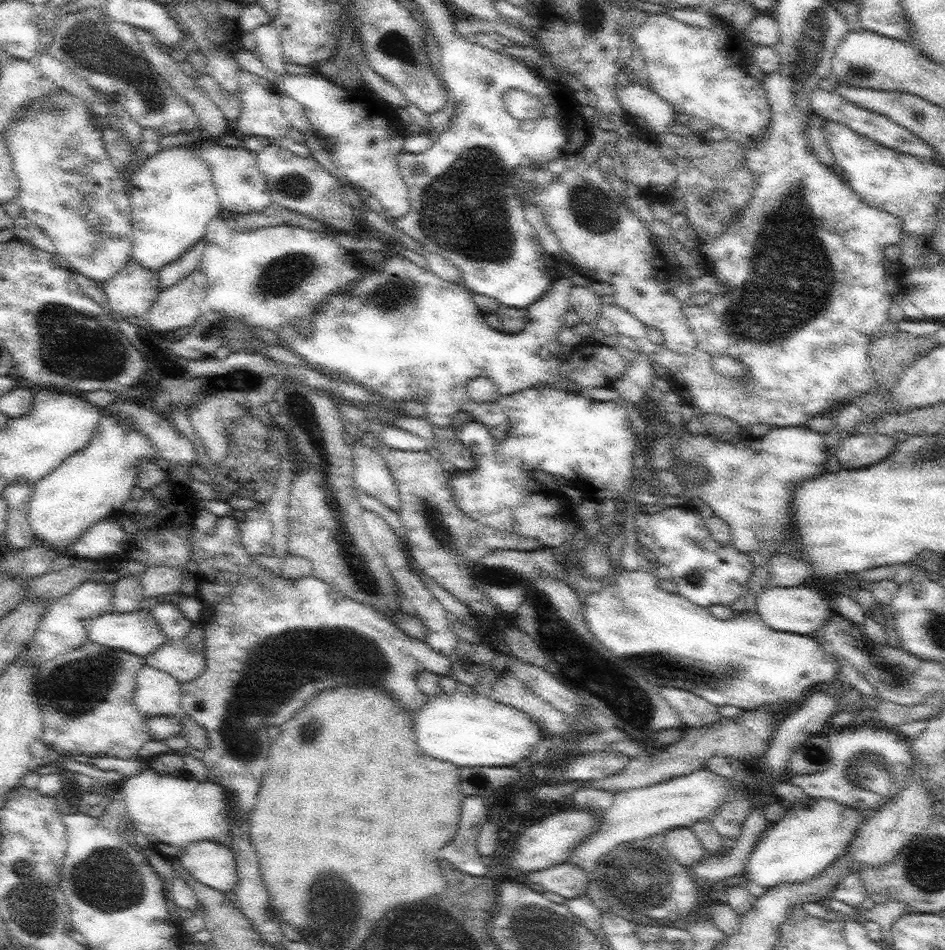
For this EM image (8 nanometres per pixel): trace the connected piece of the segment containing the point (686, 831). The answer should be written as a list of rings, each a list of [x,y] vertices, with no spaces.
[[[691,826],[670,829],[663,837],[668,853],[688,868],[692,868],[707,856],[704,845]]]

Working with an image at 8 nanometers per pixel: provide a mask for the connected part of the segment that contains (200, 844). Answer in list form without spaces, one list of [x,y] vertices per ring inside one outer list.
[[[209,840],[192,842],[179,860],[182,867],[203,885],[233,893],[239,874],[234,851],[228,845]]]

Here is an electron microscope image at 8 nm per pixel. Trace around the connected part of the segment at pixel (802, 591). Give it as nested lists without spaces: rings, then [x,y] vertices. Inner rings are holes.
[[[806,585],[794,586],[792,588],[772,586],[764,590],[758,597],[758,608],[756,610],[766,626],[772,630],[794,634],[819,634],[823,626],[832,616],[835,608],[833,602],[828,601],[824,594],[816,592],[814,588]]]

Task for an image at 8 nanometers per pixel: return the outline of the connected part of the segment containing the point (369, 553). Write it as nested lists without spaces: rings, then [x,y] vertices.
[[[290,376],[286,378],[285,384],[280,384],[280,388],[275,394],[275,400],[284,413],[290,417],[288,424],[292,430],[291,435],[294,437],[299,453],[305,457],[305,461],[310,465],[309,468],[297,472],[291,485],[287,514],[288,552],[290,555],[308,558],[308,561],[312,562],[311,575],[335,586],[348,598],[371,604],[377,611],[384,612],[384,614],[388,610],[390,612],[398,610],[398,594],[396,592],[398,592],[399,585],[390,573],[384,557],[372,542],[364,526],[364,519],[362,519],[365,509],[357,498],[357,484],[355,483],[353,466],[354,454],[346,442],[346,422],[339,409],[340,400],[328,390],[322,390],[316,386],[306,386],[300,380],[290,382]]]

